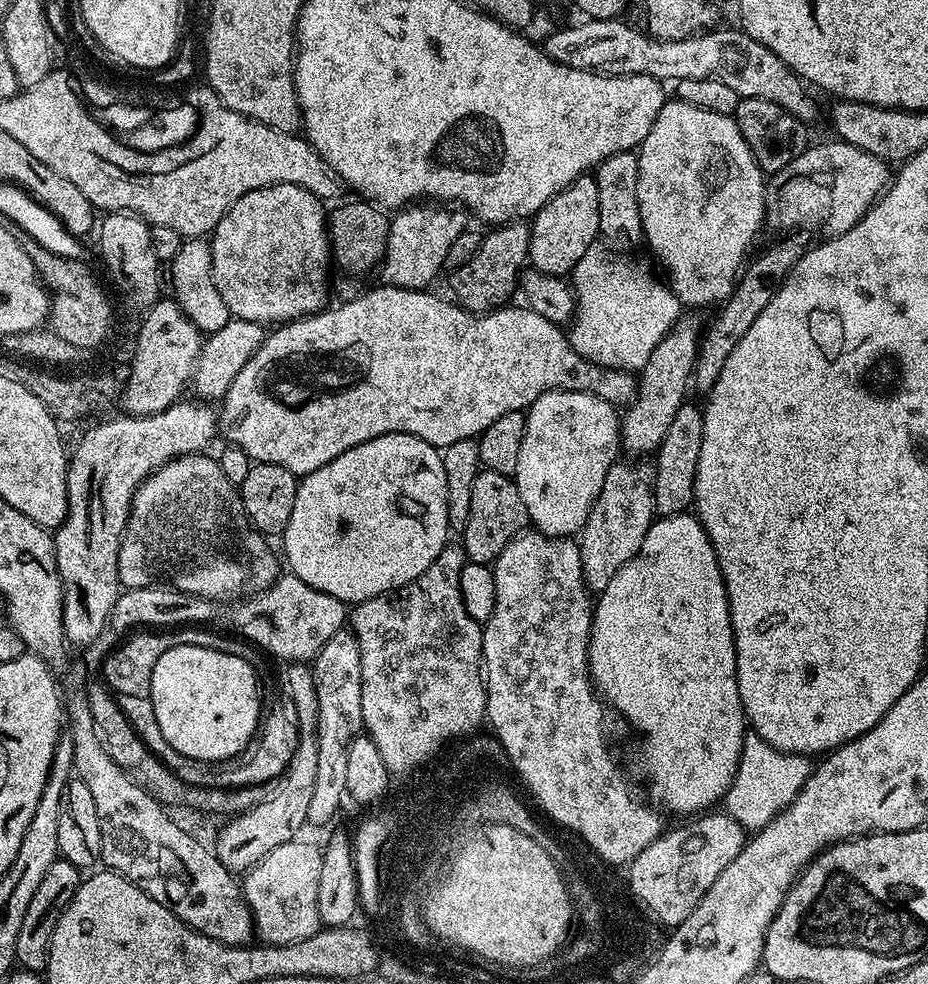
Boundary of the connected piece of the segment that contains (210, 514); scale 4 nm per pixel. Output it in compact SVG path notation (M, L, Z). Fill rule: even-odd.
M193 454L191 456L177 456L175 460L166 462L157 472L152 472L135 485L134 491L130 496L130 507L128 510L128 523L124 526L124 534L120 538L120 549L118 550L118 574L120 575L120 583L125 589L129 588L146 588L153 583L155 576L160 576L163 572L168 572L172 568L171 583L179 588L181 592L188 592L192 596L201 596L203 600L211 600L213 602L236 602L241 598L247 597L249 594L261 592L263 588L269 588L275 582L282 572L282 564L274 553L268 549L269 541L261 536L255 530L247 530L241 534L237 540L231 540L228 536L220 533L220 524L224 524L228 520L228 491L233 491L233 484L226 480L222 470L220 469L218 459L208 457L208 454Z

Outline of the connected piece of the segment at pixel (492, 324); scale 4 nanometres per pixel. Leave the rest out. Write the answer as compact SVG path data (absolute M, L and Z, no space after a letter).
M389 284L379 287L372 288L369 292L362 293L357 300L348 300L337 308L329 307L327 310L317 312L315 316L306 316L302 320L290 320L265 335L260 349L246 362L246 366L242 366L242 370L238 370L234 382L230 382L218 408L218 428L229 445L243 450L252 462L286 466L286 470L293 472L297 478L303 478L314 470L326 466L326 462L338 458L338 454L346 454L346 450L362 442L370 442L374 438L395 432L414 434L422 438L422 442L430 442L441 450L454 442L476 440L493 422L498 422L502 414L524 412L539 396L547 392L589 392L617 406L627 406L636 398L638 380L631 371L623 368L603 368L582 358L582 354L578 354L578 350L574 350L574 346L568 341L565 329L561 325L547 321L541 314L536 314L527 306L519 306L520 308L501 306L492 309L491 312L477 314L467 312L451 299L448 301L435 296L432 290L395 288Z

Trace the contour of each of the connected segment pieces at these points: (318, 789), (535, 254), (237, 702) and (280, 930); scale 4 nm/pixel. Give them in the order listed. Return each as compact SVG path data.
M341 630L333 634L330 642L322 646L311 665L318 694L318 718L316 738L318 742L318 774L314 778L314 794L308 811L308 824L328 824L336 816L340 803L346 800L346 754L350 742L361 735L362 718L362 670L358 642L351 631Z
M591 175L579 176L570 186L566 186L542 210L530 220L530 242L528 243L528 258L531 267L550 276L567 277L575 268L576 263L590 250L598 240L600 231L600 215L598 214L598 186Z
M189 644L166 650L166 654L158 658L158 666L154 666L150 695L162 738L166 738L166 742L170 742L178 754L188 756L191 760L228 760L237 756L252 740L252 735L260 725L262 689L256 672L242 658L234 658L218 650Z
M297 838L282 846L274 846L262 862L243 873L244 903L252 912L255 935L265 944L302 942L302 938L310 938L322 927L318 914L318 886L323 851L304 839Z

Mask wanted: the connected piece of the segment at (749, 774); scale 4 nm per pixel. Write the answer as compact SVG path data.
M745 735L734 782L722 801L723 811L736 819L745 830L764 828L777 814L792 805L813 767L813 761L809 757L778 750L766 743L761 736Z

